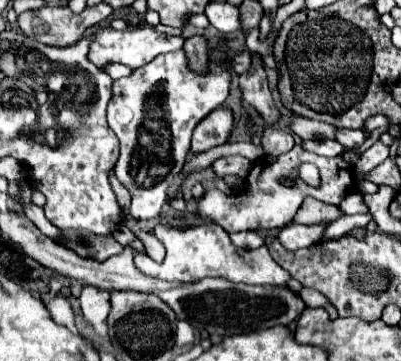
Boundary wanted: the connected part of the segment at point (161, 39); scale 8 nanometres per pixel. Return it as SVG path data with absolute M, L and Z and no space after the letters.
M141 26L141 28L127 28L125 32L117 32L113 28L103 28L97 32L91 48L89 48L89 60L97 66L103 68L107 62L119 62L129 68L139 68L147 62L151 62L157 54L165 52L175 52L181 50L185 44L183 36L167 36L163 32L157 32L153 26Z

